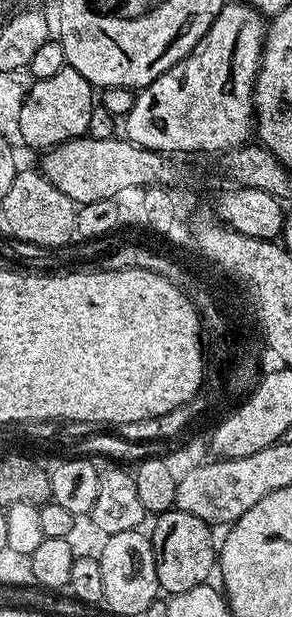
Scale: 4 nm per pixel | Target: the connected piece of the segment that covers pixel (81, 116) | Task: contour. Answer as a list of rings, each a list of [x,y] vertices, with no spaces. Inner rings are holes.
[[[68,65],[56,72],[56,76],[37,79],[20,108],[20,131],[27,147],[35,146],[38,152],[45,152],[61,142],[83,137],[95,105],[95,87]]]

